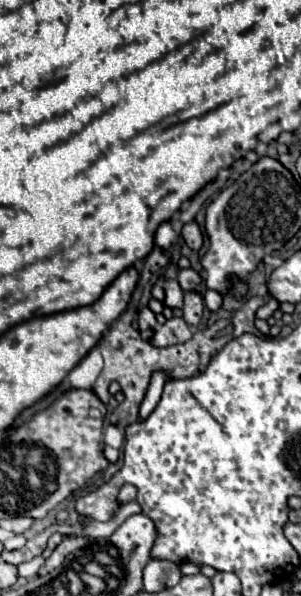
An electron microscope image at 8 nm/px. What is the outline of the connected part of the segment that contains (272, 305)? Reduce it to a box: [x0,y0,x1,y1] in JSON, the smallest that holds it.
[256,298,280,320]

